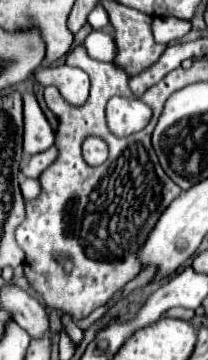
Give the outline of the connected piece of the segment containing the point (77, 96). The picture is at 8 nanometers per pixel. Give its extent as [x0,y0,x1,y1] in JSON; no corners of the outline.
[35,66,89,106]

